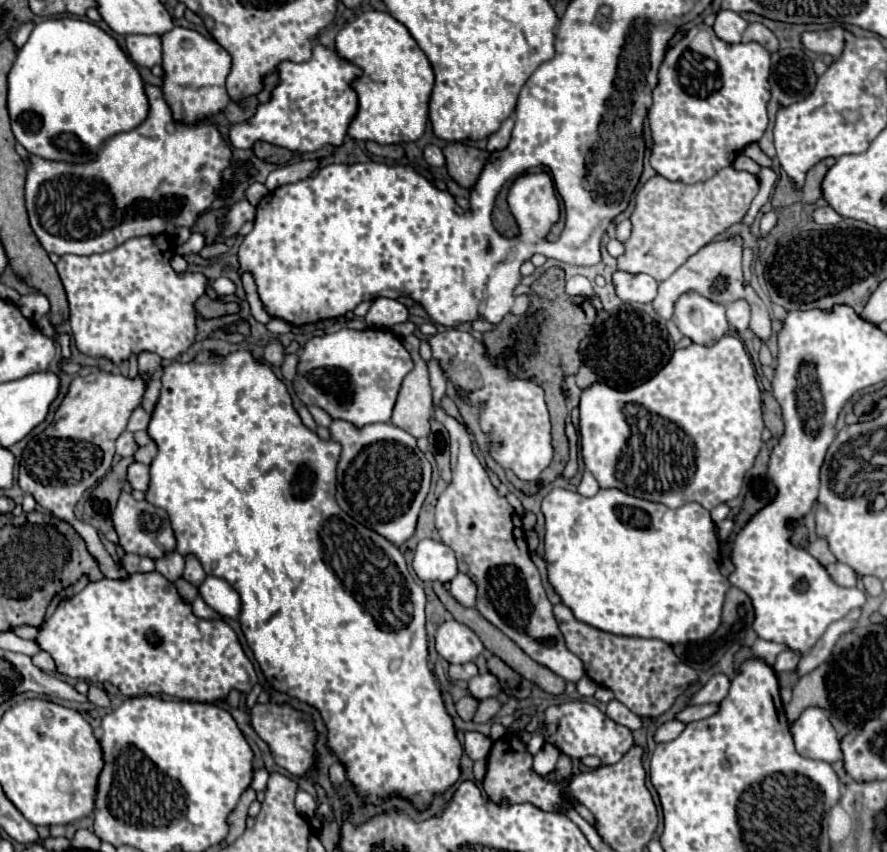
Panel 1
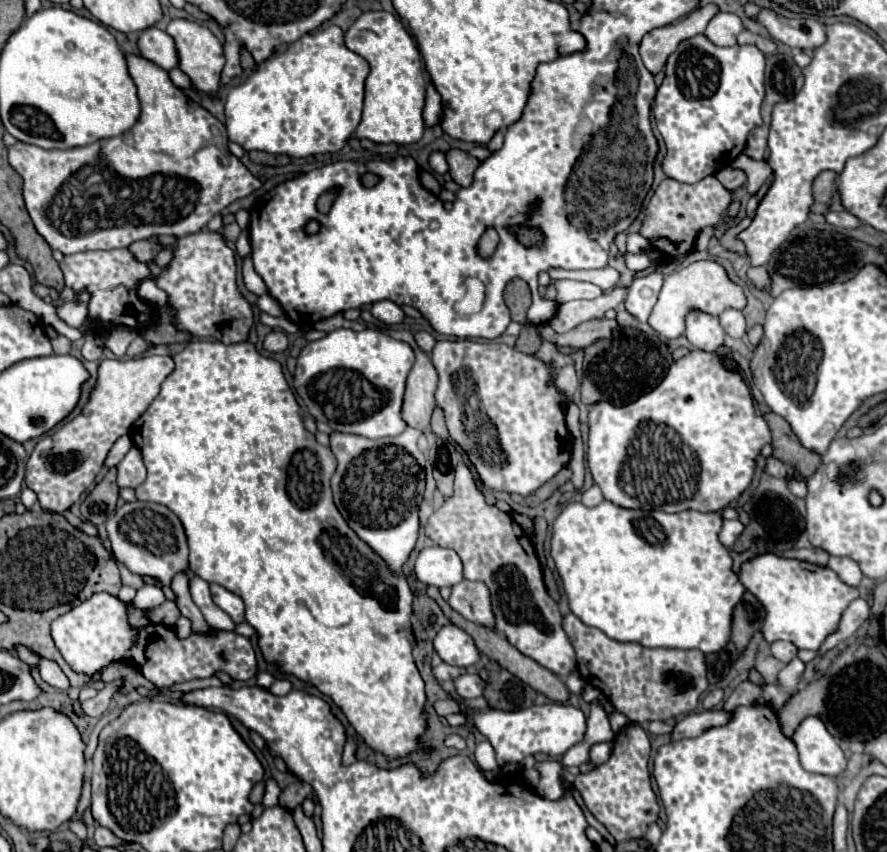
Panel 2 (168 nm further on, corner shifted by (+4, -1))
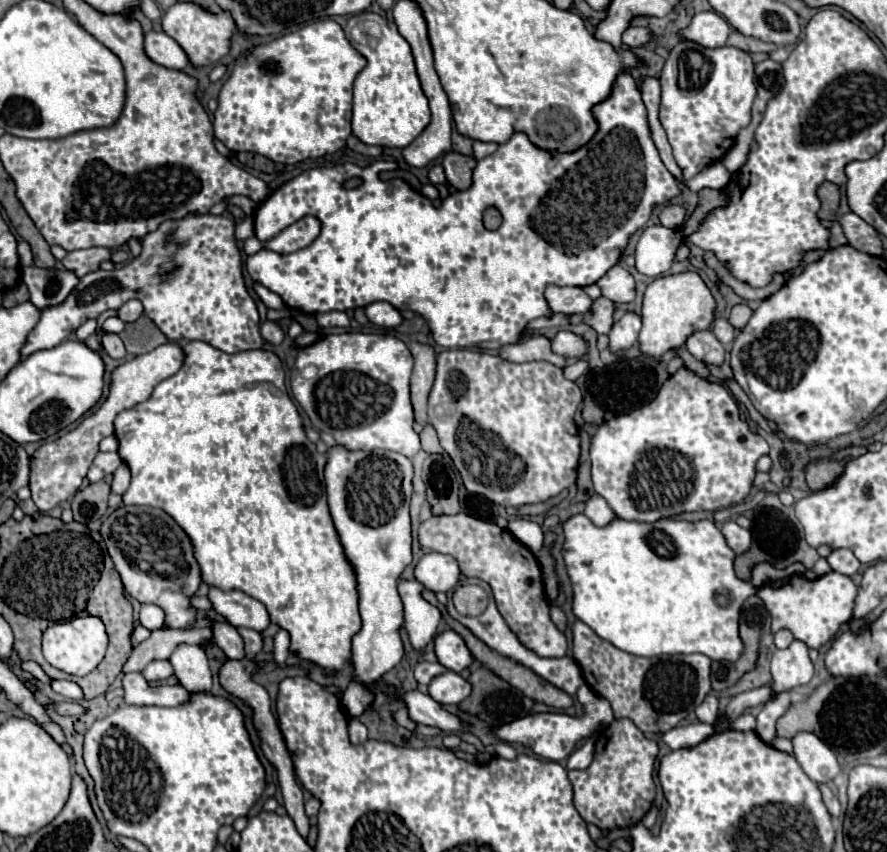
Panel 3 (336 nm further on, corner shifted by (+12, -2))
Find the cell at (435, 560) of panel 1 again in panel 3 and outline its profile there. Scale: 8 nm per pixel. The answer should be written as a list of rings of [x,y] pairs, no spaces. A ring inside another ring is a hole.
[[[426,553],[414,571],[416,579],[430,591],[450,591],[458,585],[460,579],[460,569],[458,561],[452,555],[442,555],[442,553]]]

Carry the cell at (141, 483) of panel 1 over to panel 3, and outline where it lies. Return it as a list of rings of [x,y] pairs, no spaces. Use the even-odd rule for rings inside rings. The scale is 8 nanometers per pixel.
[[[122,463],[122,465],[116,469],[116,473],[114,473],[112,491],[118,493],[118,495],[122,495],[122,493],[128,489],[128,485],[130,485],[130,471],[128,471],[128,467]]]

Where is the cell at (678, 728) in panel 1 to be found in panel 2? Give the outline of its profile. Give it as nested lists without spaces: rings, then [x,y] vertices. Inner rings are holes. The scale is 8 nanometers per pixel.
[[[714,708],[714,710],[704,710],[700,714],[688,714],[684,716],[682,720],[678,720],[674,724],[674,730],[670,734],[672,740],[682,740],[682,738],[694,738],[694,736],[700,736],[702,732],[706,732],[708,728],[712,726],[722,726],[726,724],[730,718],[728,712],[720,710],[720,708]]]

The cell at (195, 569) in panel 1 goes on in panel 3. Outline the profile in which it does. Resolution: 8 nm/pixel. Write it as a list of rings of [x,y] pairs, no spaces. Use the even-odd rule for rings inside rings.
[[[220,623],[220,625],[214,625],[212,629],[214,629],[214,641],[218,643],[218,647],[220,647],[220,649],[230,657],[230,659],[240,661],[240,659],[246,657],[246,655],[244,655],[242,637],[238,635],[236,627]]]

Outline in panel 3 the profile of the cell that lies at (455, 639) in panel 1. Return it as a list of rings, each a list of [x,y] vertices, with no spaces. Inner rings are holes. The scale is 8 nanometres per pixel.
[[[446,629],[444,633],[440,633],[434,639],[434,645],[436,645],[438,661],[454,673],[460,673],[462,669],[466,669],[472,663],[472,655],[470,655],[466,643],[452,629]]]

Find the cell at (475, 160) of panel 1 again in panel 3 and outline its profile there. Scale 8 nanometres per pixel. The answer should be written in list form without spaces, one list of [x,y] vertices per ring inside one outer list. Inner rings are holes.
[[[446,153],[442,159],[442,167],[446,171],[446,179],[452,187],[456,187],[458,191],[464,191],[472,185],[472,169],[474,169],[476,161],[474,157],[466,157],[462,153]]]

